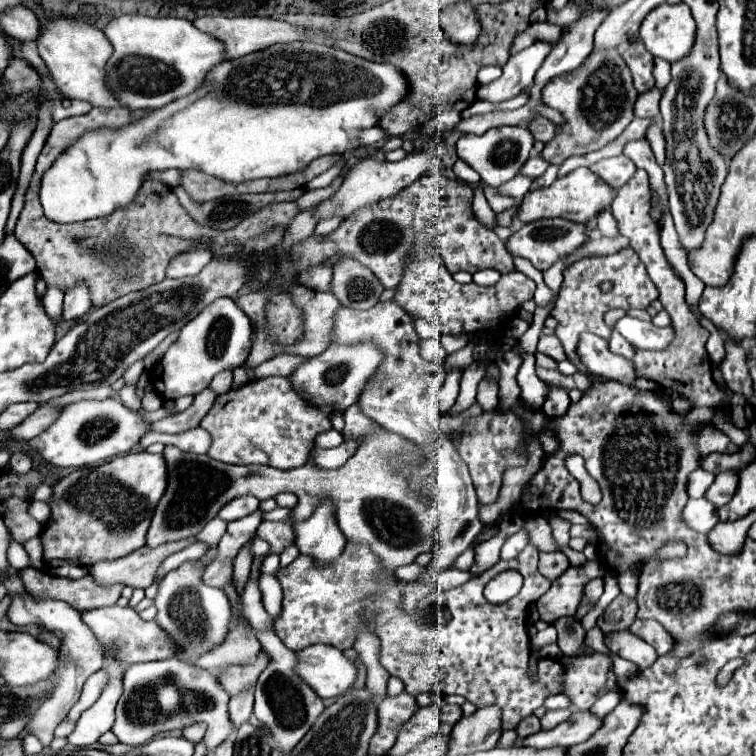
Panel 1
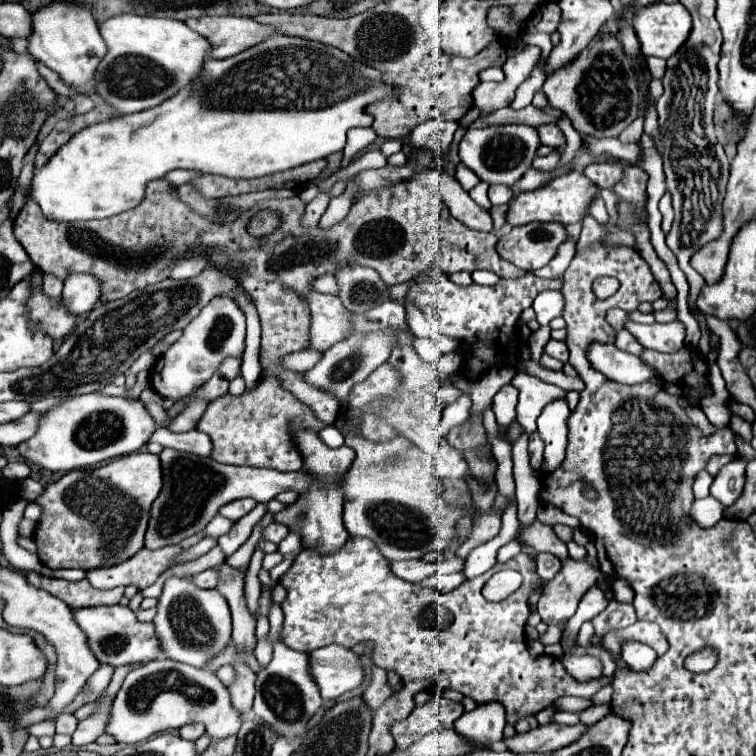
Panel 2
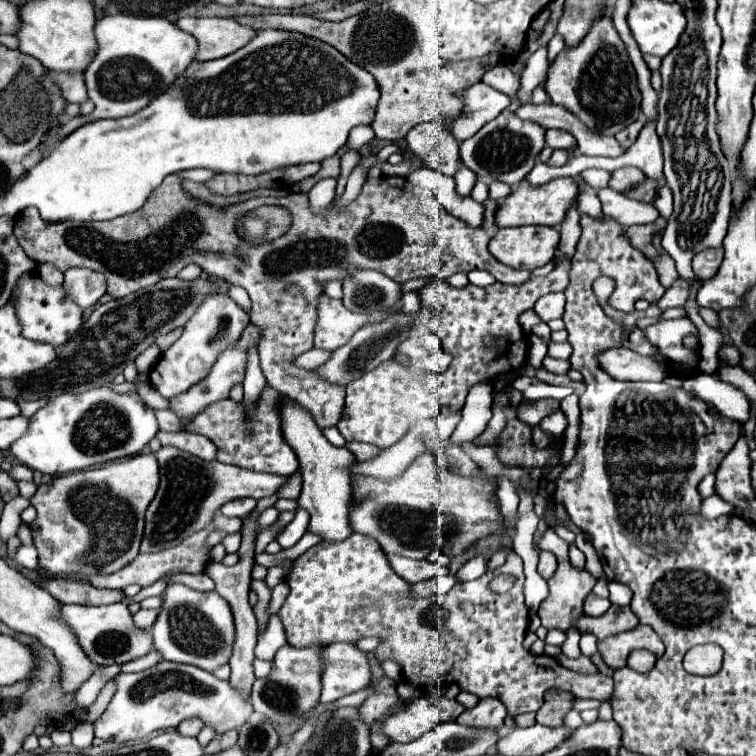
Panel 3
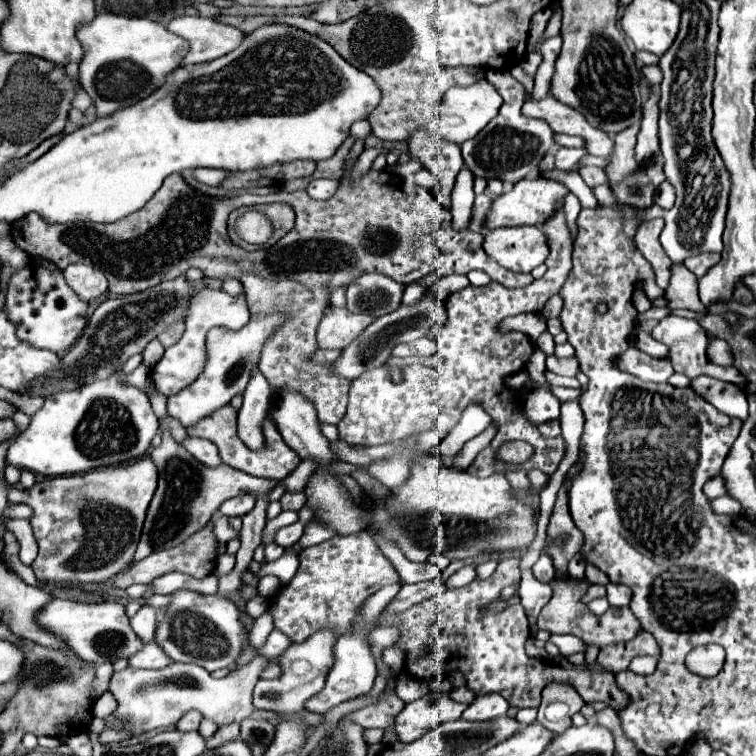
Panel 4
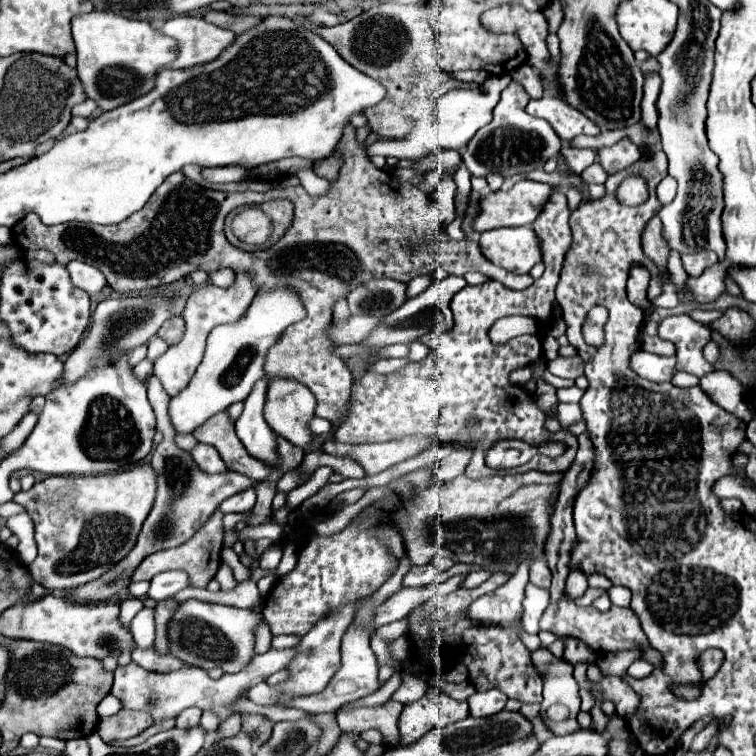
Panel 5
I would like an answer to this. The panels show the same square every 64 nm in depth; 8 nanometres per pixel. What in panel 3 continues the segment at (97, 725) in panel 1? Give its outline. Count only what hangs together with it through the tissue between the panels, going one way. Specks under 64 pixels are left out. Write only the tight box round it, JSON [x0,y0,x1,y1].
[72,722,94,750]

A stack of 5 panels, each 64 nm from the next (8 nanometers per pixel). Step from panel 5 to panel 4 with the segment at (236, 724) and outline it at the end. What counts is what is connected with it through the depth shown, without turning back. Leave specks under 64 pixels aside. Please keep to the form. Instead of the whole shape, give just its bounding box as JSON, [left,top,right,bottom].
[206,724,240,748]

